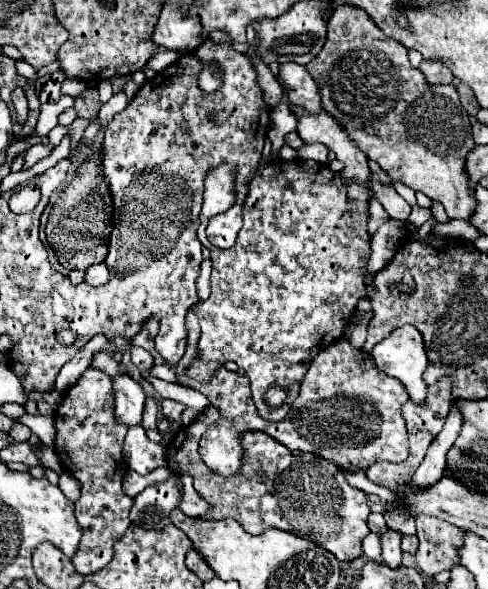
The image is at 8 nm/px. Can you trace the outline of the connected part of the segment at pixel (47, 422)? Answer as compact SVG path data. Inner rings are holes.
M25 414L19 418L19 422L27 424L31 428L31 432L41 440L41 444L53 448L55 446L55 436L57 436L57 430L55 430L55 424L53 418L47 418L47 416L31 416L31 414Z

